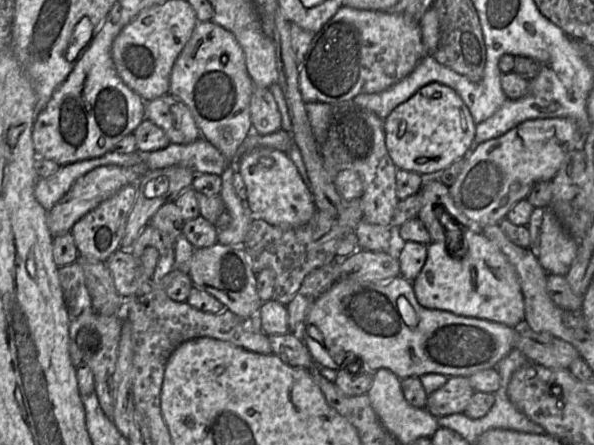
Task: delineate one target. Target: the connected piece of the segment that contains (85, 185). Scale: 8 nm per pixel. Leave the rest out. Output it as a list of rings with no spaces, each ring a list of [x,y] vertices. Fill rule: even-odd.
[[[141,162],[131,167],[107,165],[98,167],[79,178],[70,190],[47,211],[46,223],[51,235],[56,236],[71,232],[73,225],[88,212],[96,208],[102,201],[108,199],[123,186],[136,184],[149,171]]]

